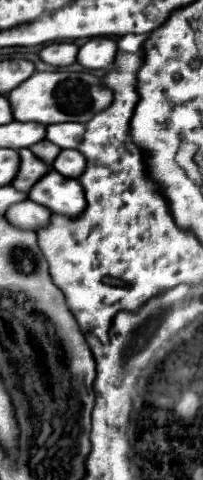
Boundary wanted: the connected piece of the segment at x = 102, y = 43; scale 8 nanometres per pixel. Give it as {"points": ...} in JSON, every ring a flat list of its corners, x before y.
{"points":[[100,36,88,40,80,52,78,52,78,62,88,68,88,70,106,70,114,64,118,54,118,46,112,38]]}

